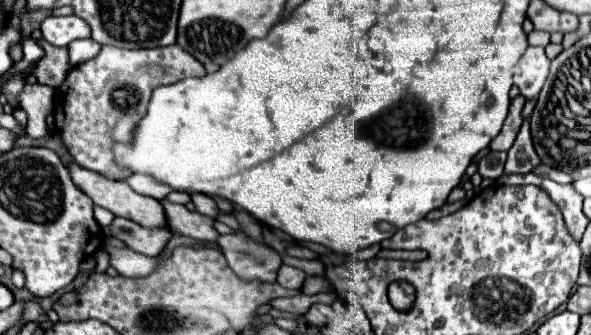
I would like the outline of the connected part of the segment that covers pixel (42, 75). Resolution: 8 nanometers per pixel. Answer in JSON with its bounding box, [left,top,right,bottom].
[32,38,70,88]

